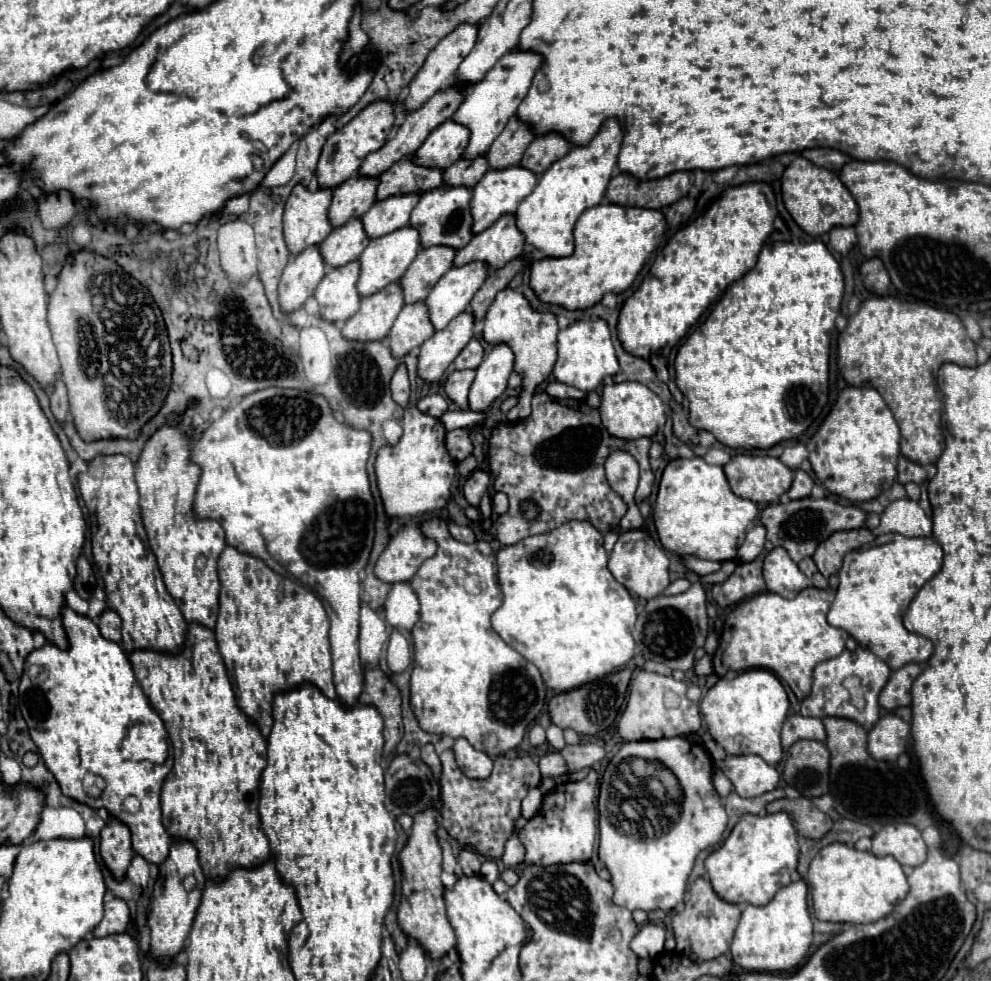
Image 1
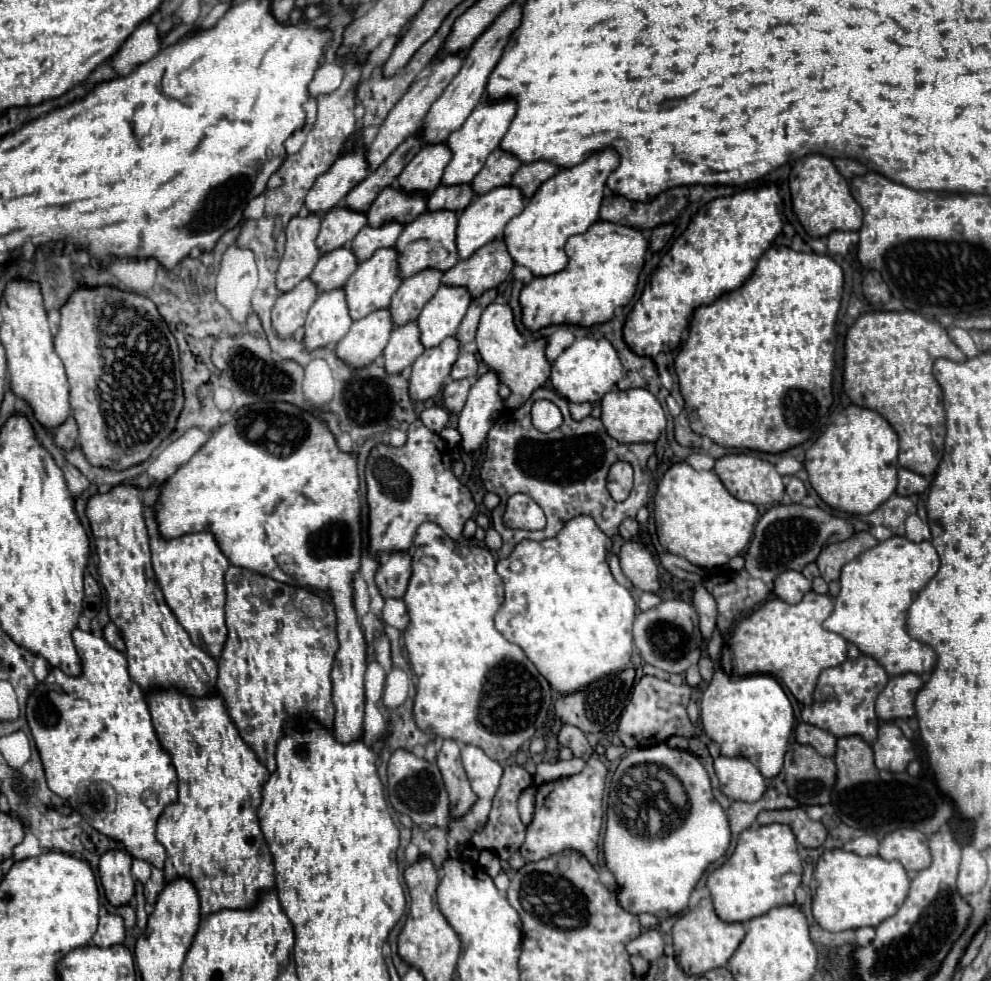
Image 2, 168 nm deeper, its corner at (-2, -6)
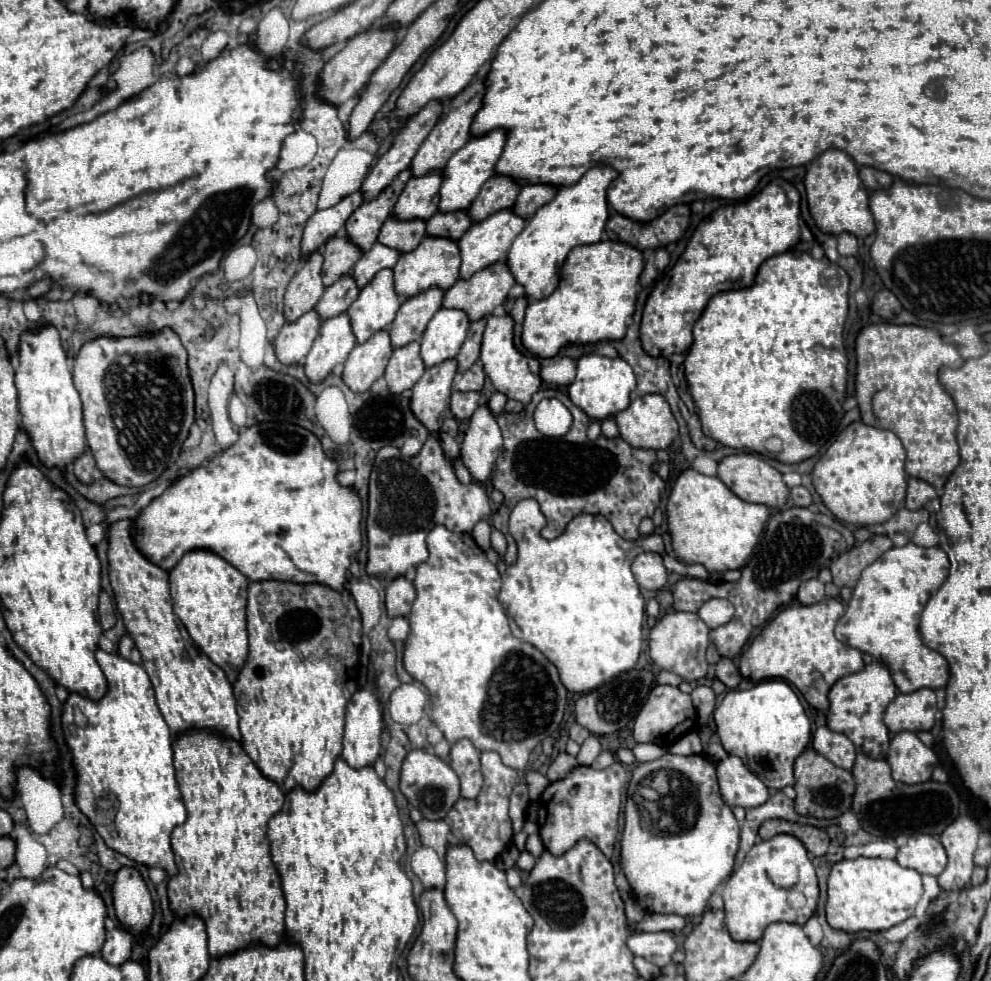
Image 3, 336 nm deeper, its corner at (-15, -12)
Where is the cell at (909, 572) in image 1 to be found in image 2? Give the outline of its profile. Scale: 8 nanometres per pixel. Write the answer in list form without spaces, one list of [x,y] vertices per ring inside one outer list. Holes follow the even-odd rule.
[[[904,536],[880,542],[842,568],[840,594],[834,600],[834,612],[824,620],[824,628],[856,644],[862,654],[872,656],[890,676],[932,672],[934,650],[908,636],[906,612],[938,568],[940,558],[932,542],[916,544]]]

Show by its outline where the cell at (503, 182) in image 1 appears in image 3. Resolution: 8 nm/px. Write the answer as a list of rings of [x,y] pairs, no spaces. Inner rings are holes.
[[[501,210],[491,214],[489,218],[485,218],[483,222],[471,224],[471,228],[463,234],[463,238],[457,242],[459,250],[461,250],[461,268],[459,274],[463,280],[471,278],[475,272],[497,264],[497,262],[505,262],[507,252],[511,248],[511,242],[517,238],[517,234],[525,228],[525,220],[519,218],[517,214],[513,214],[511,210]]]

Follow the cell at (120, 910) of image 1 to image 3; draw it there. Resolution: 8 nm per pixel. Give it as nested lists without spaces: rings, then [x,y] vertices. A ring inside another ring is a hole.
[[[115,928],[107,932],[107,940],[101,948],[101,956],[103,960],[107,960],[107,964],[123,964],[123,960],[129,960],[131,956],[131,946],[133,946],[131,934],[123,928]]]

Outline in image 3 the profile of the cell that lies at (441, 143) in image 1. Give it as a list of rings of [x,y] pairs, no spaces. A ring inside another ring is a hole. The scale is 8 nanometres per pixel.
[[[431,172],[423,178],[411,178],[393,212],[399,220],[429,220],[437,212],[441,188],[441,172]]]

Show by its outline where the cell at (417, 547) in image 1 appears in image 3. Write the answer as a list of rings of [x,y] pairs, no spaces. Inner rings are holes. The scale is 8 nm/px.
[[[395,578],[385,588],[385,610],[389,618],[409,616],[411,604],[415,600],[415,588],[407,578]]]

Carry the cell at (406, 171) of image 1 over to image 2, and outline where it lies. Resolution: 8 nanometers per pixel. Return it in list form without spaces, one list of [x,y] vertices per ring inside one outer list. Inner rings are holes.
[[[386,186],[368,208],[368,224],[382,226],[390,220],[408,224],[426,210],[426,204],[428,196],[424,192],[406,192],[398,186]]]

